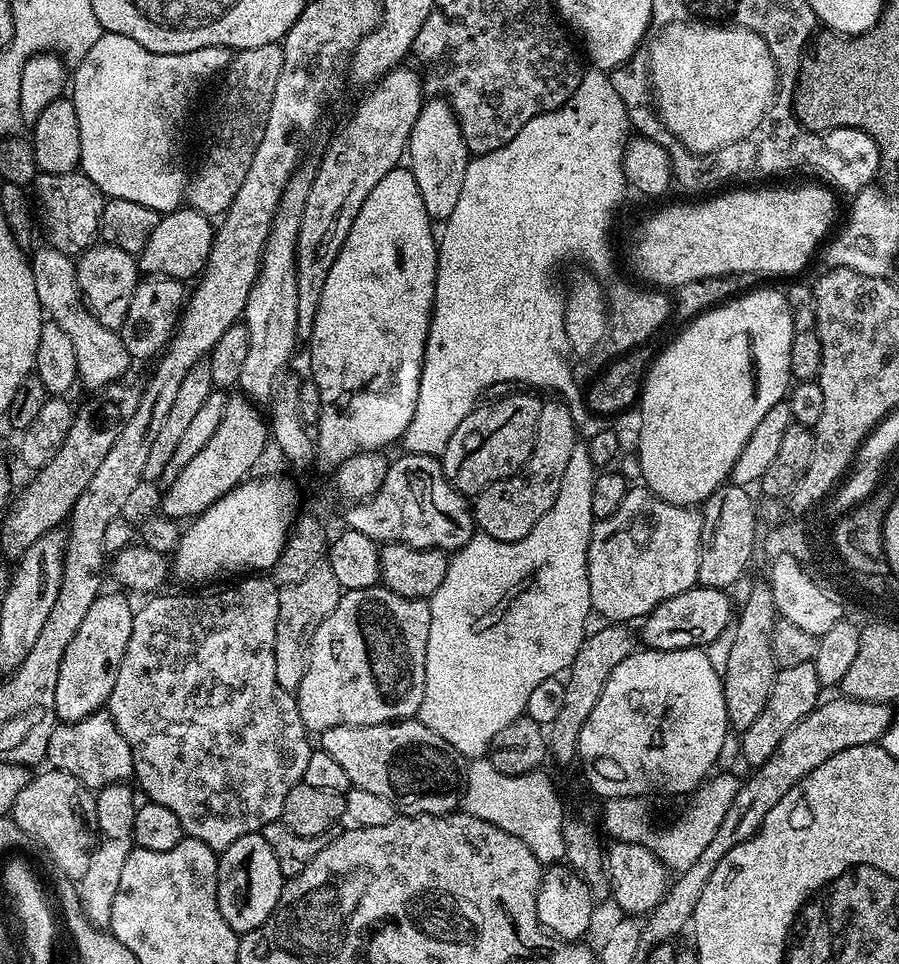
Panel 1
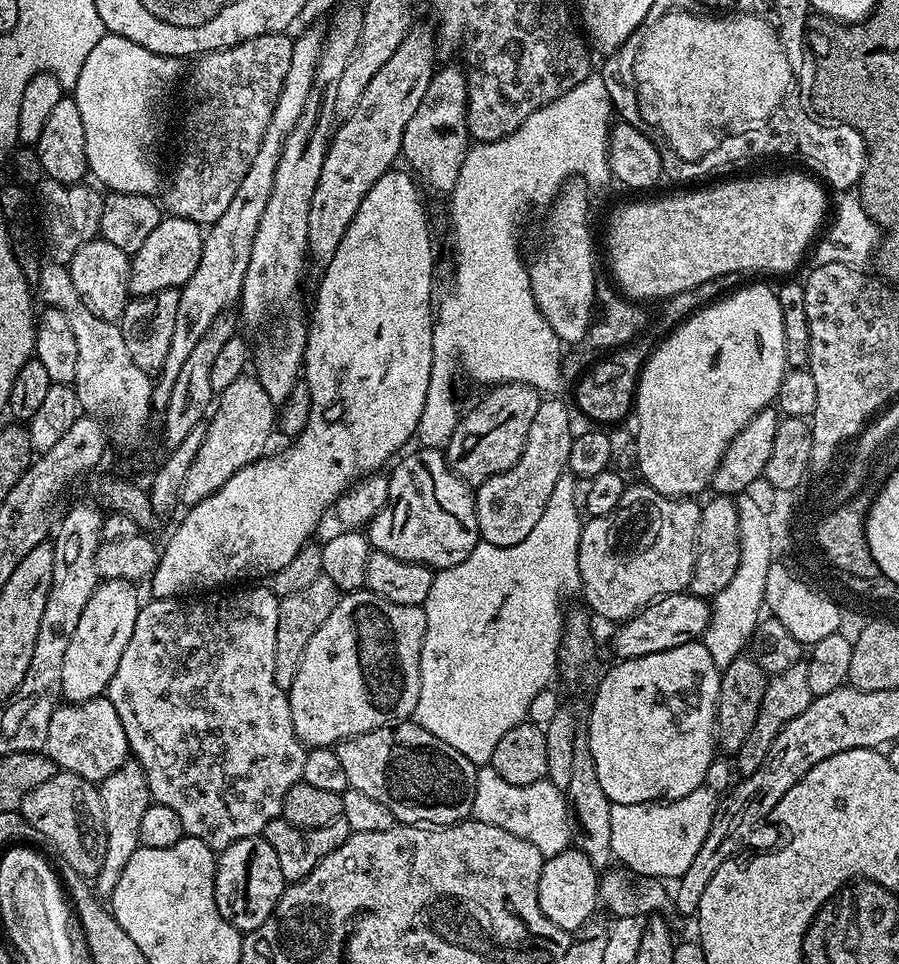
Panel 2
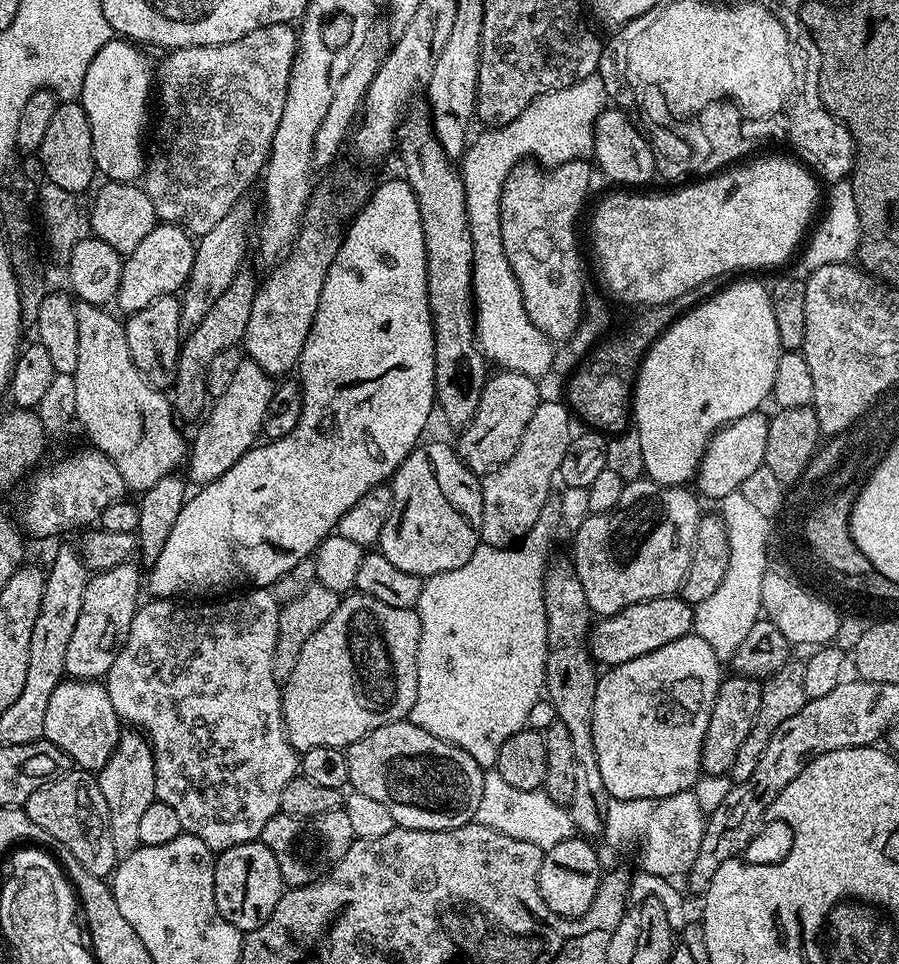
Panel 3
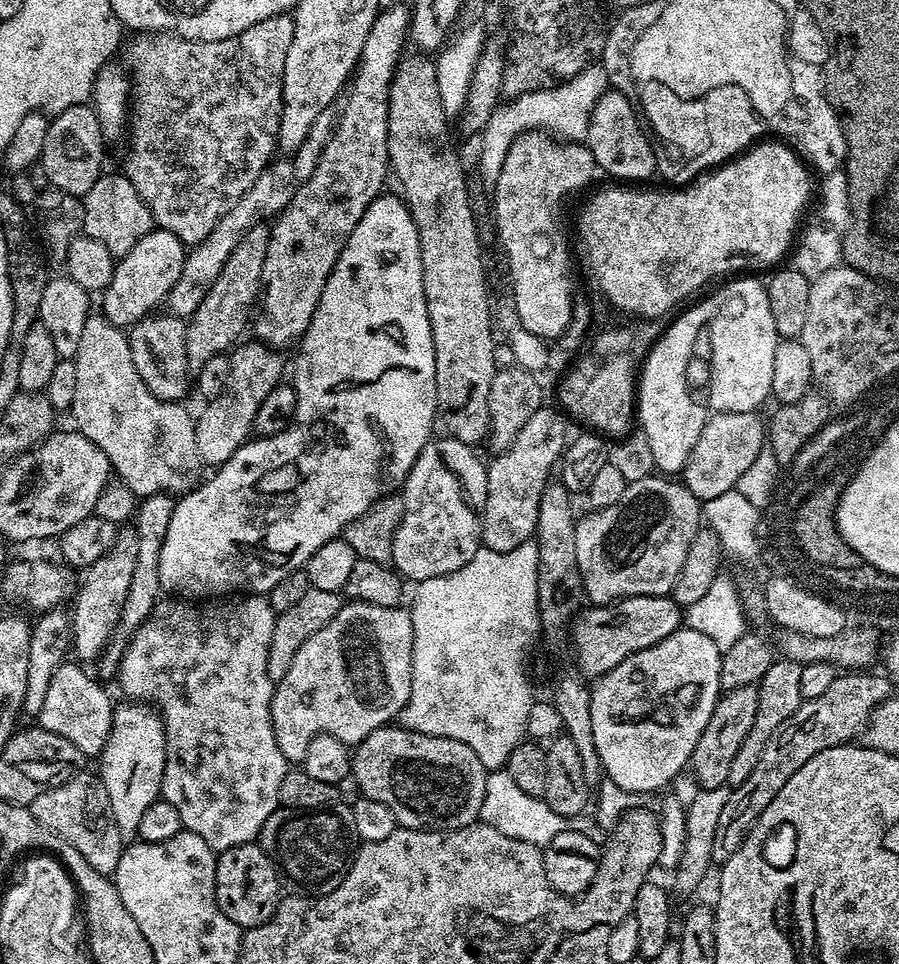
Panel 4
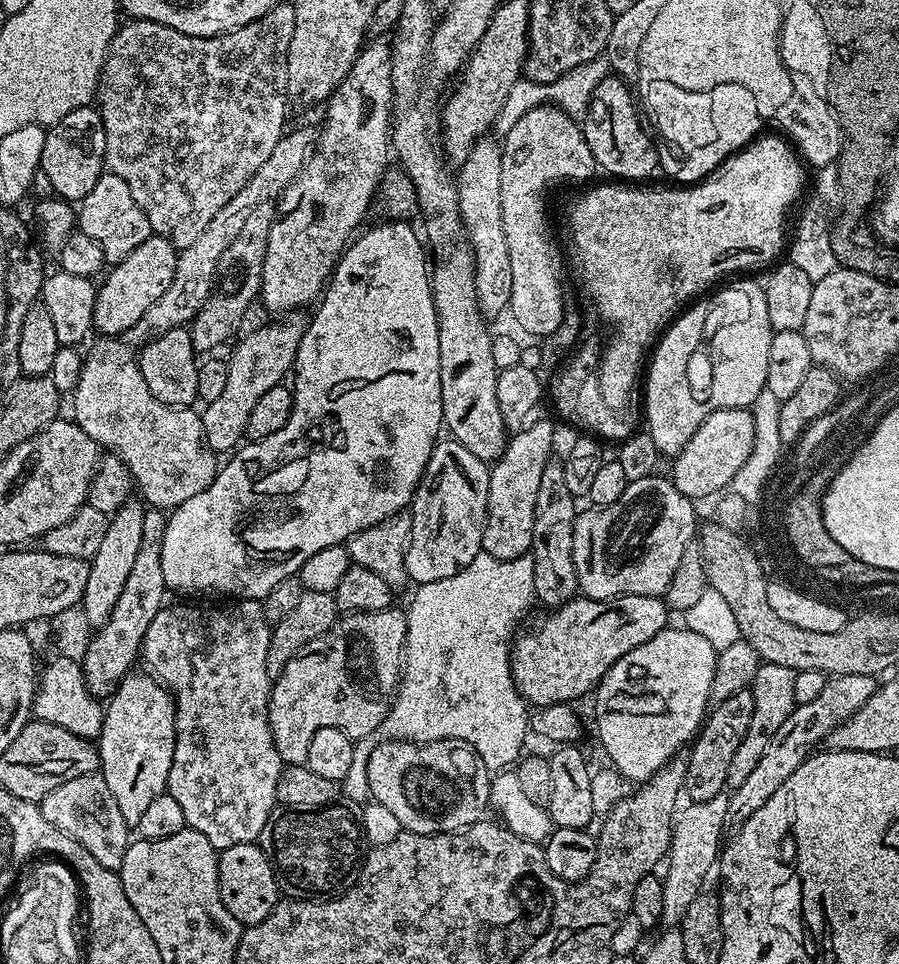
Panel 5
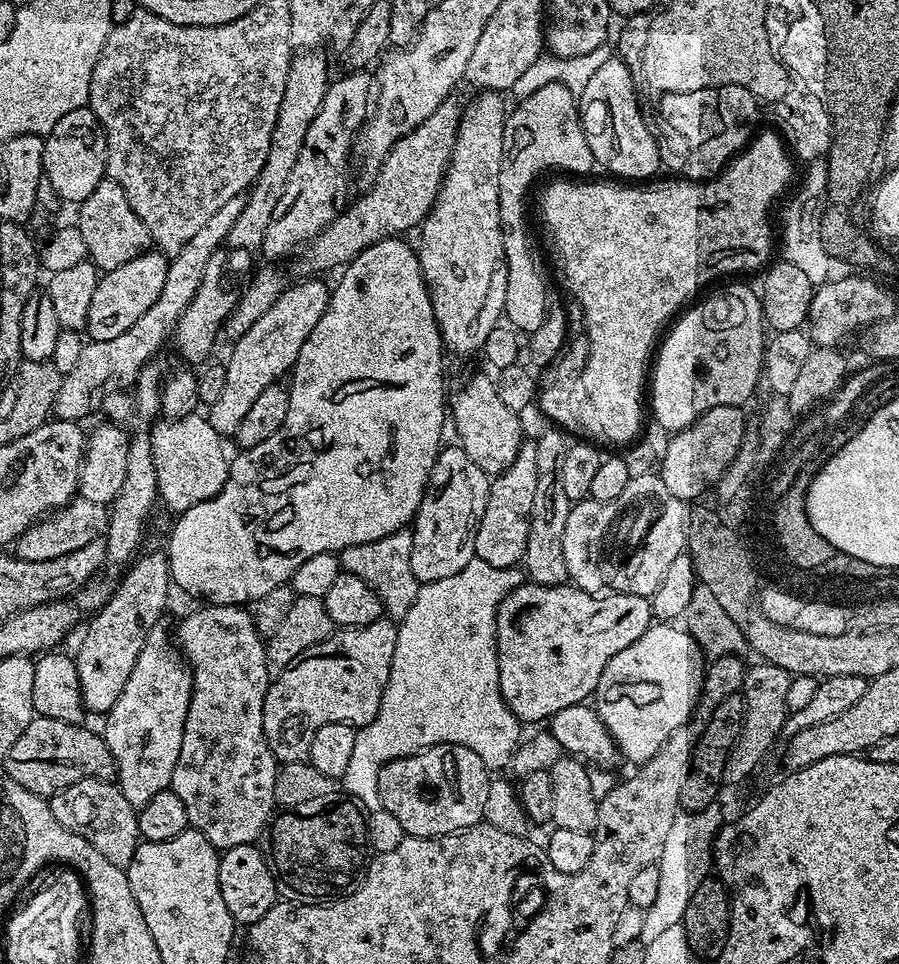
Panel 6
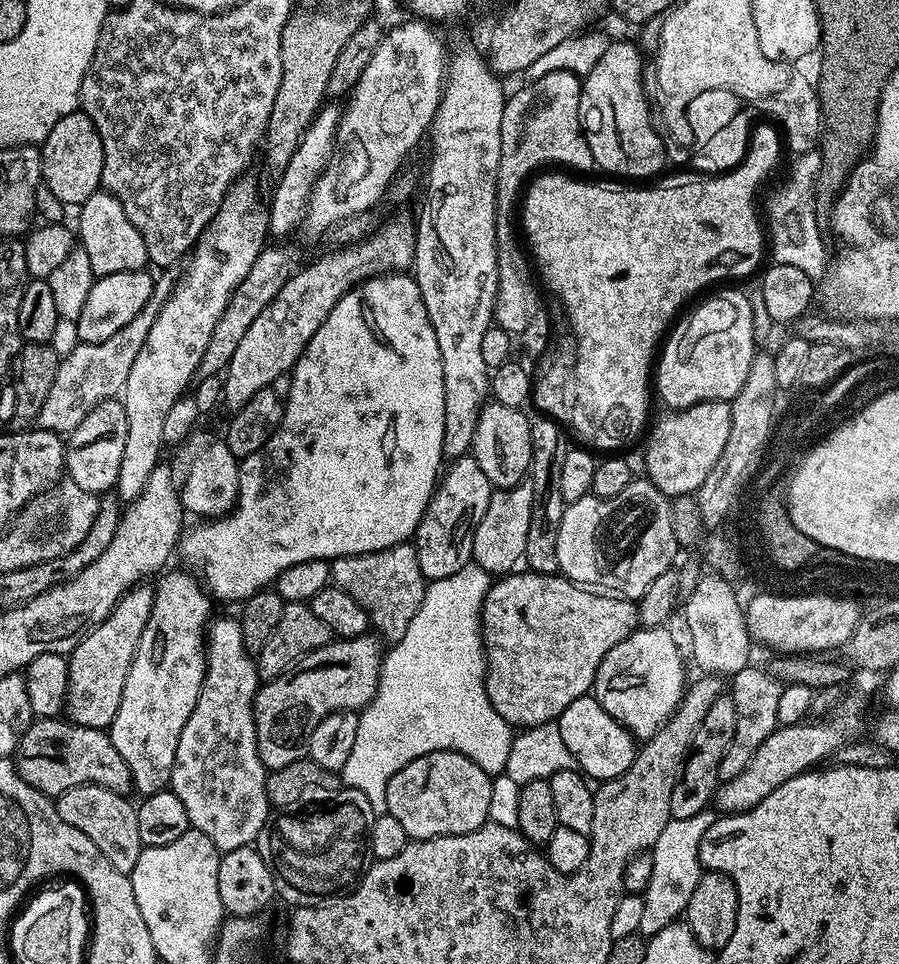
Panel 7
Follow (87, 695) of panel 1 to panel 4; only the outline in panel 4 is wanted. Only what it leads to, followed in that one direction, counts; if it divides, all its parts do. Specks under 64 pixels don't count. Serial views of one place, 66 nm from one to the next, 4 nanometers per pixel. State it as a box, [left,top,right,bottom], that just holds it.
[70,526,138,662]

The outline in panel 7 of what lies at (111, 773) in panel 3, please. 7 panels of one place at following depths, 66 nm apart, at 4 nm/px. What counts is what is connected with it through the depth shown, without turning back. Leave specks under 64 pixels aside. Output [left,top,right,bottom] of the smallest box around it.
[110,571,214,797]

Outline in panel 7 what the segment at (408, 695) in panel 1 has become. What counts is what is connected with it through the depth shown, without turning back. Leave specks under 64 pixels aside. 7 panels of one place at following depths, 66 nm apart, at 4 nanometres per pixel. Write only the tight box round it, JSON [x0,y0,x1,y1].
[252,634,382,770]

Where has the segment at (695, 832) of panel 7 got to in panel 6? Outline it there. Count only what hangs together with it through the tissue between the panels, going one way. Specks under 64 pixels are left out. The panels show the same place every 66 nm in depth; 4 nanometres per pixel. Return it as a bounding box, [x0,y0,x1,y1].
[638,803,724,945]

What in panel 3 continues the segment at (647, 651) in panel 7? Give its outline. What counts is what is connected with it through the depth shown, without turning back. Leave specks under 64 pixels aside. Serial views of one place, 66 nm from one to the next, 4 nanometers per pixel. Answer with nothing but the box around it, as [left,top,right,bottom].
[592,634,722,800]

